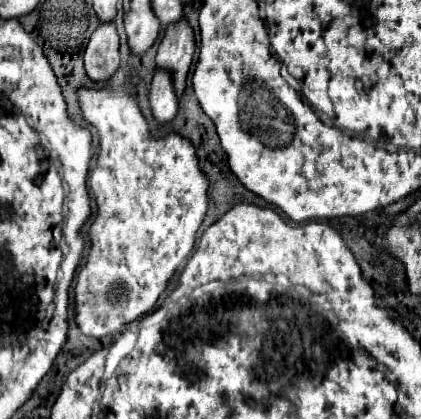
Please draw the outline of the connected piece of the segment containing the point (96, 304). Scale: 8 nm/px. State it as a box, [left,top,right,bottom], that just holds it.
[74,87,210,337]

